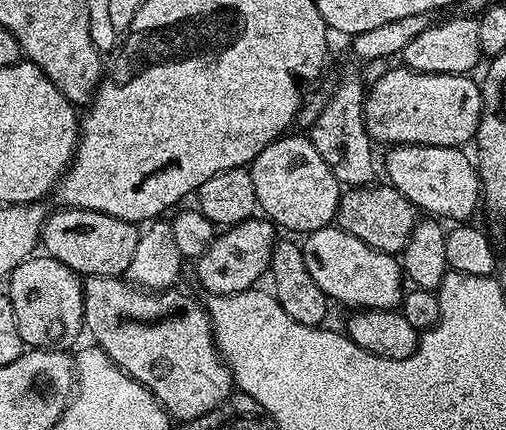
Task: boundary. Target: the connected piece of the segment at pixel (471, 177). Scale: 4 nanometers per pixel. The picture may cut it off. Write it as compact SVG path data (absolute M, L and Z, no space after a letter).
M395 145L387 155L387 175L395 187L420 212L431 217L467 221L481 207L481 188L476 164L458 147L405 147Z

